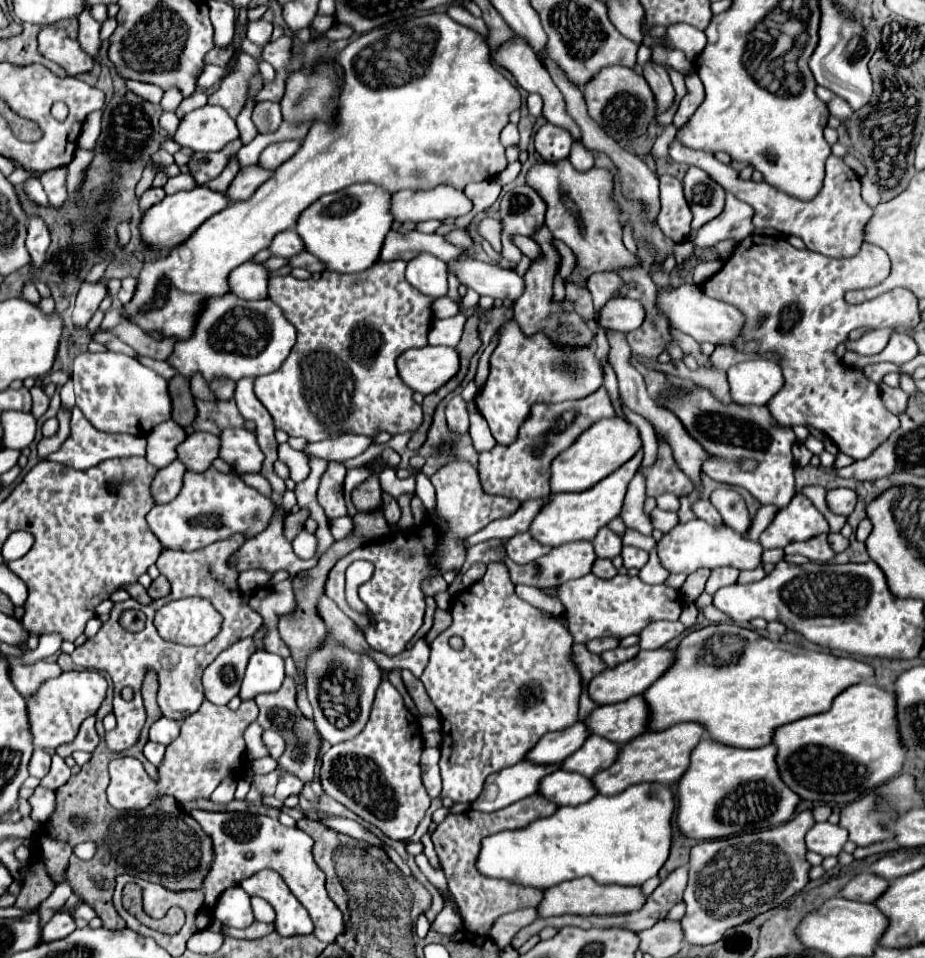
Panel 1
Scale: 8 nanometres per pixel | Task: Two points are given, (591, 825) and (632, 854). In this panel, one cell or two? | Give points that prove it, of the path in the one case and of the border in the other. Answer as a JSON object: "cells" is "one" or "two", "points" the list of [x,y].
{"cells":"one","points":[[632,847]]}

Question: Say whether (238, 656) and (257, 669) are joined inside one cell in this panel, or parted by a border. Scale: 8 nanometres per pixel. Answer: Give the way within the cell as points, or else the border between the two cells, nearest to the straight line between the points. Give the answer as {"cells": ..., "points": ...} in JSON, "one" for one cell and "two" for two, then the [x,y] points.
{"cells":"two","points":[[238,695],[241,688],[241,683],[244,679],[244,674],[249,659],[255,654],[255,651],[258,650]]}

